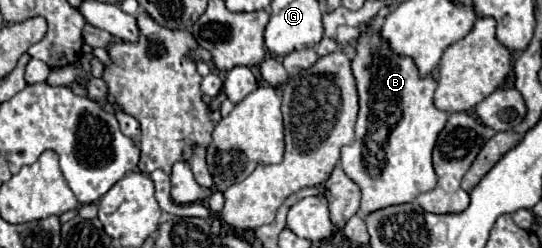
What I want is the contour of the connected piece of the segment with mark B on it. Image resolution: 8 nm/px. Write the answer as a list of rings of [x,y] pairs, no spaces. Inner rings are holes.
[[[360,34],[352,72],[358,84],[360,112],[356,140],[342,148],[340,164],[346,176],[362,190],[360,216],[368,216],[372,210],[414,202],[420,194],[436,188],[438,178],[432,168],[432,148],[448,114],[434,108],[434,78],[420,78],[412,58],[396,56],[380,34]]]

